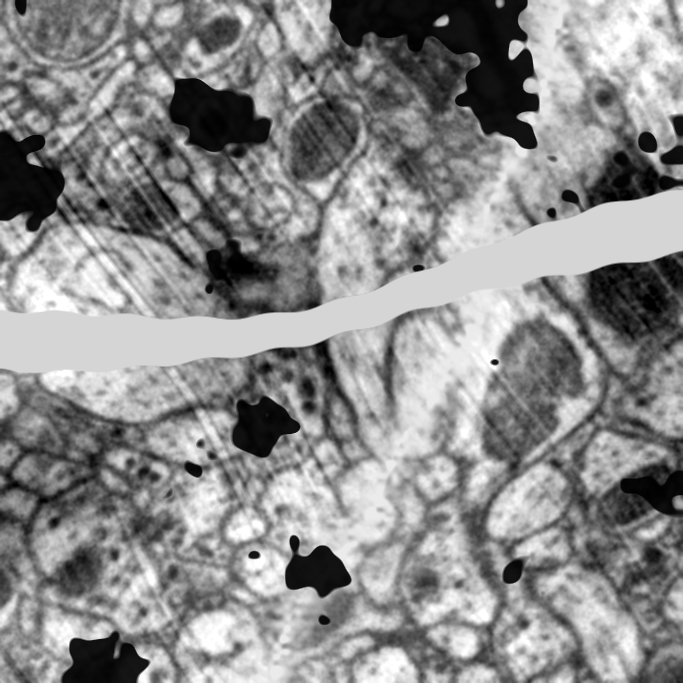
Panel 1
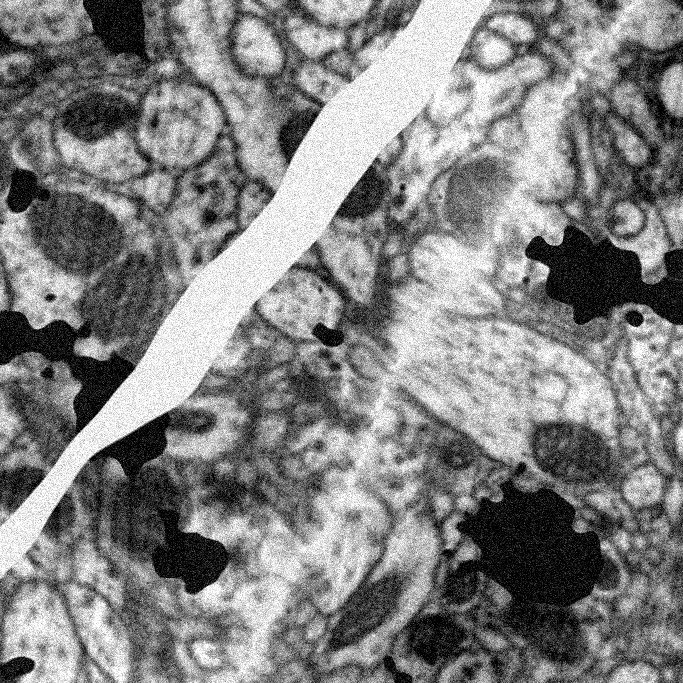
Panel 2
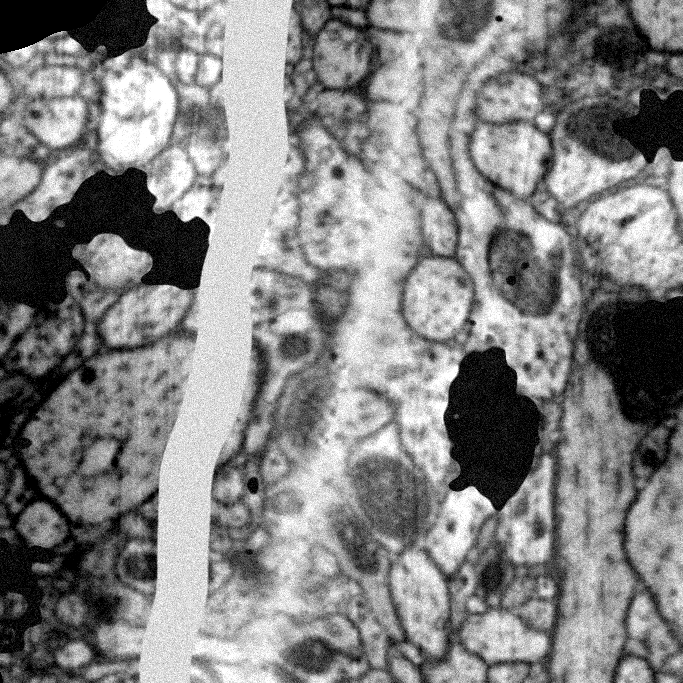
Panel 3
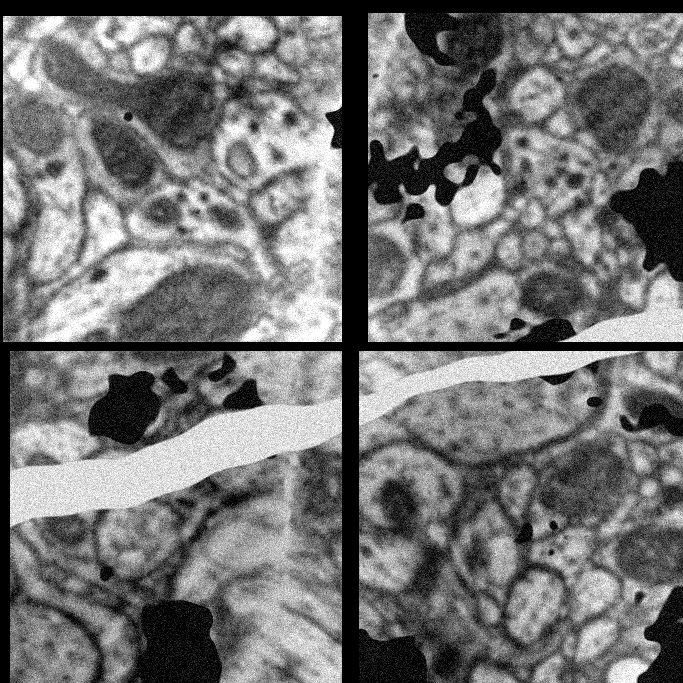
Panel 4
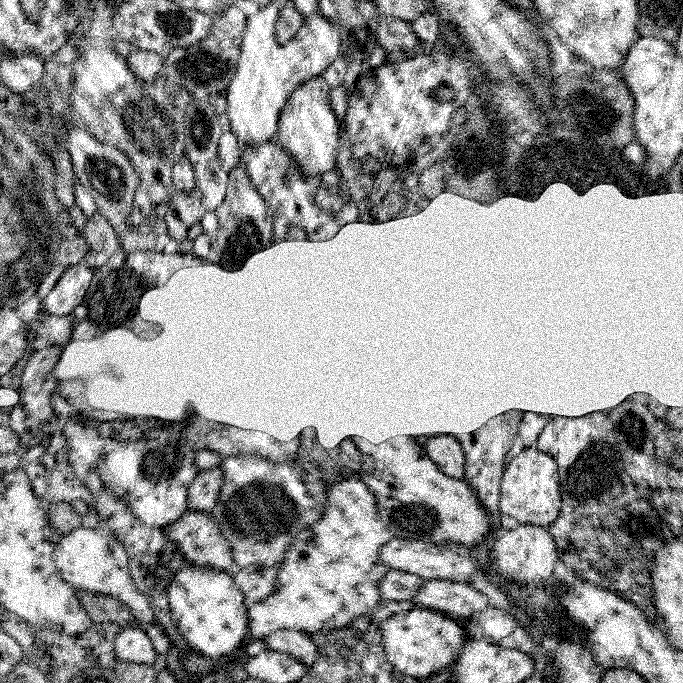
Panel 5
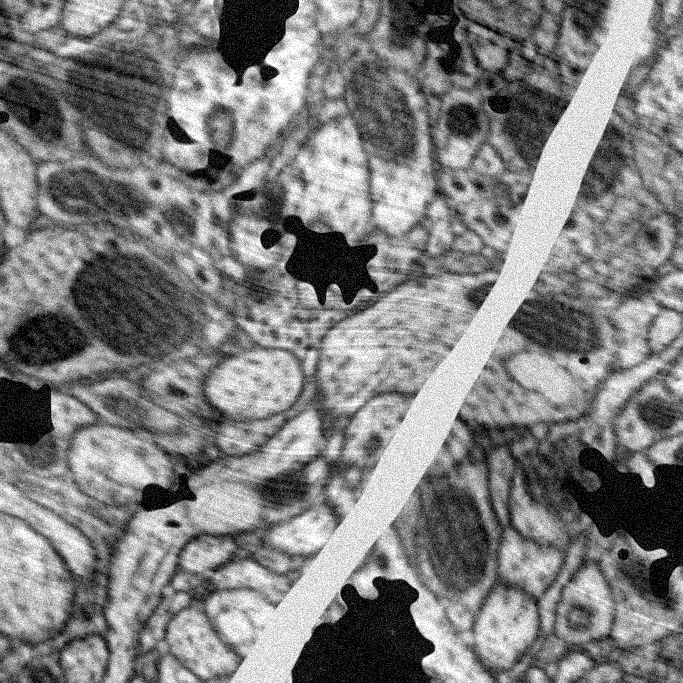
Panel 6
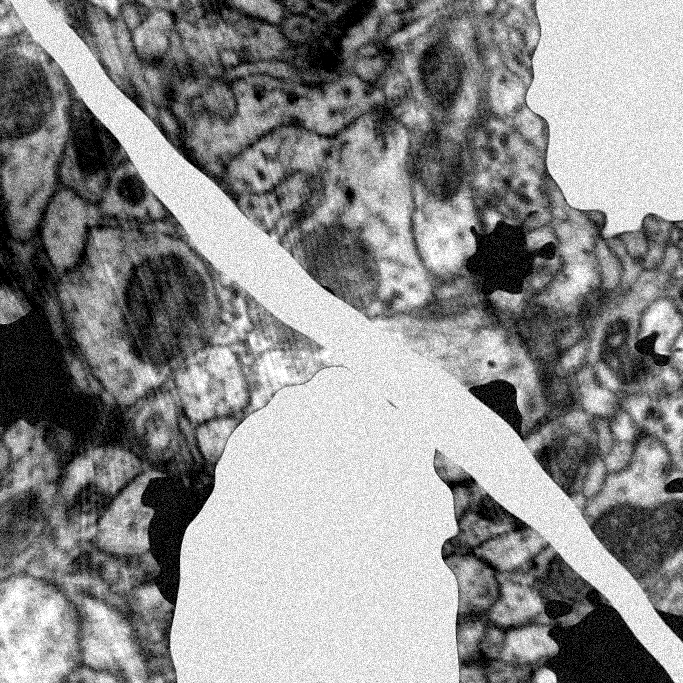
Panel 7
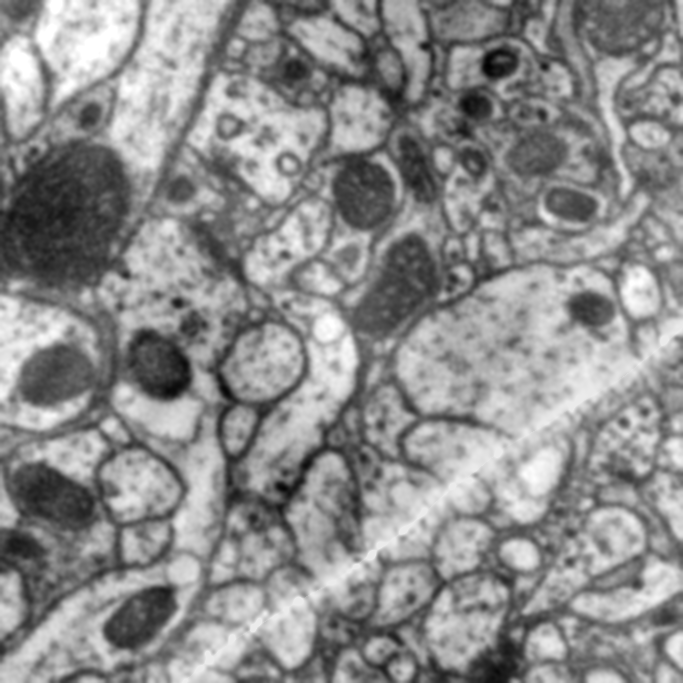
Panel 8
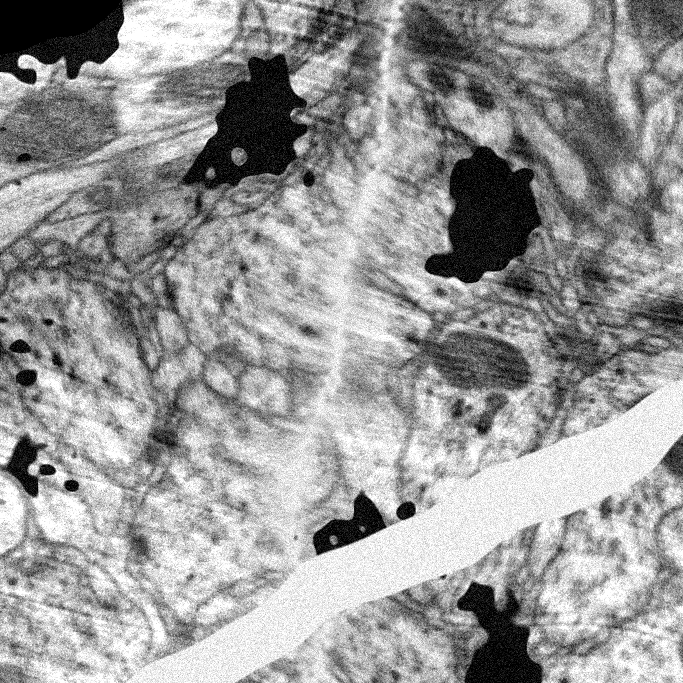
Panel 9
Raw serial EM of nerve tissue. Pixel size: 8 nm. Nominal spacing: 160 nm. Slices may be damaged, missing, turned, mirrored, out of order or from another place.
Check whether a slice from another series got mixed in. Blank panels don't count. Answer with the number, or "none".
9

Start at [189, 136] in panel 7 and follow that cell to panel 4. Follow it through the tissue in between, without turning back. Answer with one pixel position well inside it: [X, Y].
[276, 133]

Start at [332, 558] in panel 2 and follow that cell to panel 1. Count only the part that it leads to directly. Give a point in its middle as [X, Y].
[301, 0]

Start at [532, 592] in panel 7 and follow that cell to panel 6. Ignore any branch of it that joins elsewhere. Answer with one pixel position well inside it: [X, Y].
[590, 589]

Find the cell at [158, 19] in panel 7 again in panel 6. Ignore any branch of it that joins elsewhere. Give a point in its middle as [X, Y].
[96, 0]

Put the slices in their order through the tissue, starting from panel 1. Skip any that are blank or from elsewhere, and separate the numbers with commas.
1, 3, 8, 5, 2, 6, 4, 7

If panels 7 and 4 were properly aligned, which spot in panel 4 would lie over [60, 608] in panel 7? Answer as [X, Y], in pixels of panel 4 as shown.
[95, 636]

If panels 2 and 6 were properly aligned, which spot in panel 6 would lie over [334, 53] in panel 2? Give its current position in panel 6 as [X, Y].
[264, 569]

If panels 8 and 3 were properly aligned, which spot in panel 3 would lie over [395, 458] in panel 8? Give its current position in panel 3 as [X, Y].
[264, 265]

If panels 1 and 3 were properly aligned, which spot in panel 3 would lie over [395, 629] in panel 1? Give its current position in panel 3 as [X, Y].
[357, 106]

